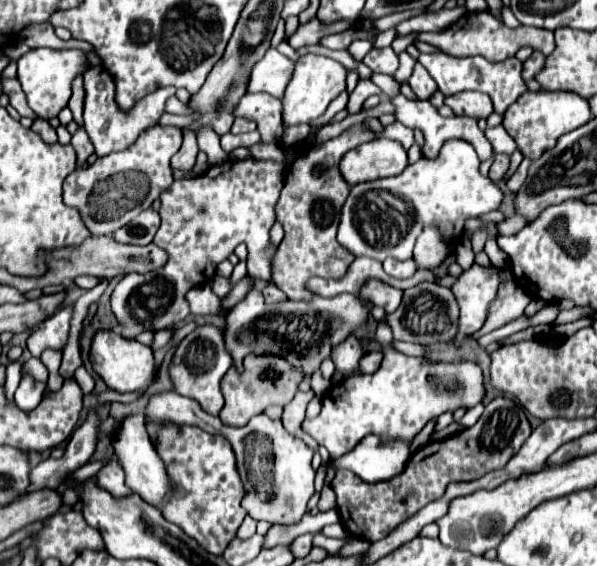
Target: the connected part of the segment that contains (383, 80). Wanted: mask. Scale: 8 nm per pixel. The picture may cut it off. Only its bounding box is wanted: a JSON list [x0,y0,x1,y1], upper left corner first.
[372,73,400,97]

